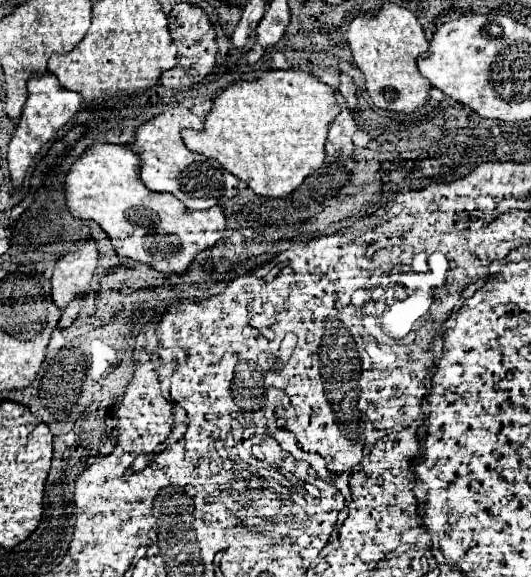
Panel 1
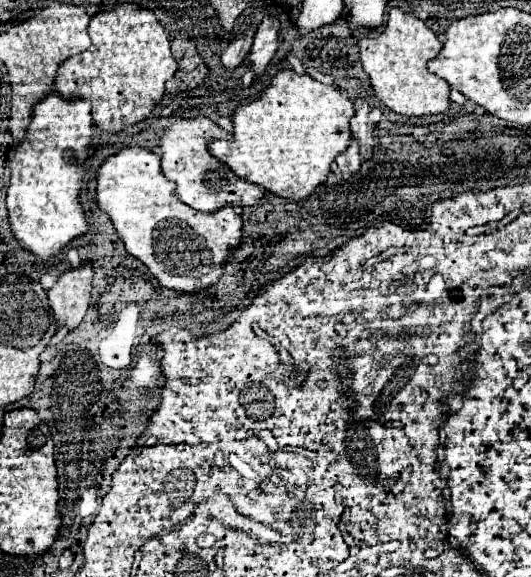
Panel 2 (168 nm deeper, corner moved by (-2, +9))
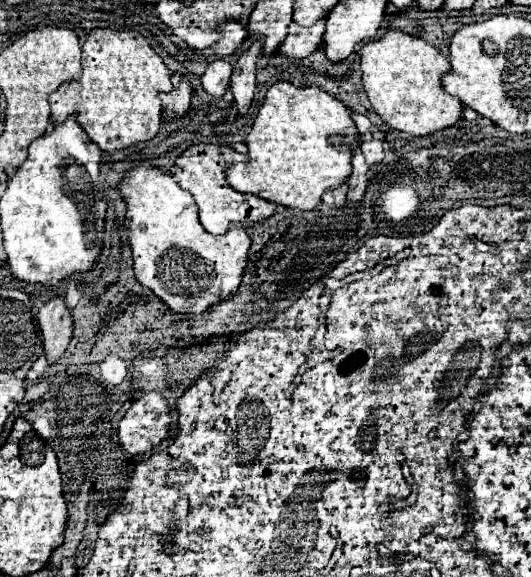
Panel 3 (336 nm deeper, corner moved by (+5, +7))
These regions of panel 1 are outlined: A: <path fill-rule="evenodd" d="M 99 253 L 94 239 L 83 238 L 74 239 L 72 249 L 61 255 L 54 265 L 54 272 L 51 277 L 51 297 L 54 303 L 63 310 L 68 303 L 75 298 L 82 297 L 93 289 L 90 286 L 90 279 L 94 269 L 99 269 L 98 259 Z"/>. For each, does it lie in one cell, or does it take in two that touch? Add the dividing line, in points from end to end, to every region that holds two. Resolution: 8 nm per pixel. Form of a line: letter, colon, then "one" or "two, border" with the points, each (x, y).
A: one

